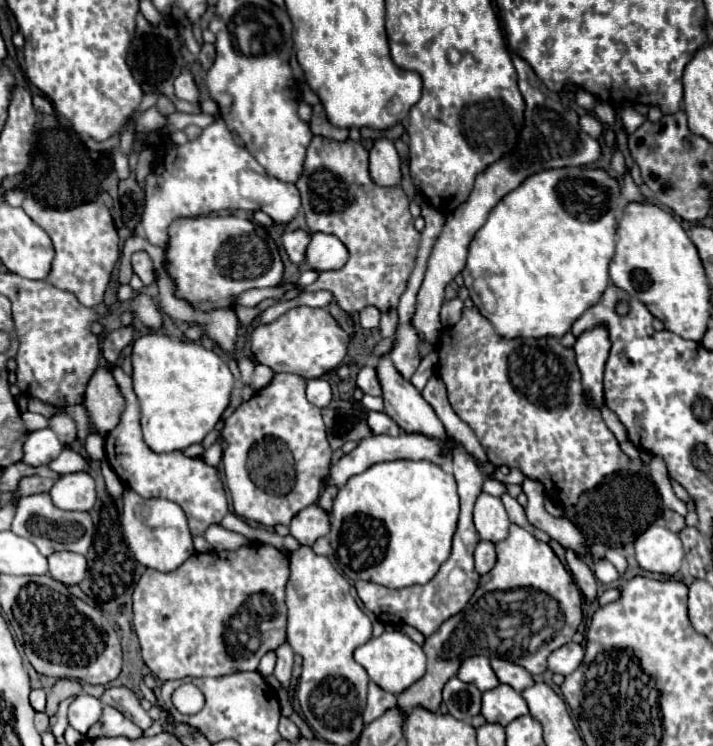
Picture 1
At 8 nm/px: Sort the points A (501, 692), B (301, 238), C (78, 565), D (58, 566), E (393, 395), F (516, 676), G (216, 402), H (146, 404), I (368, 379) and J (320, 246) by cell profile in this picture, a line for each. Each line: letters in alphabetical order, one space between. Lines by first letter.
A
B
C D
E
F
G H
I
J

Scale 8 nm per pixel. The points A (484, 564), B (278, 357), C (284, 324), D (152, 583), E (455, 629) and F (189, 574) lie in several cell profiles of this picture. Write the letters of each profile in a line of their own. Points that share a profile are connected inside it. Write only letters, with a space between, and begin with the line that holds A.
A
B C
D F
E

